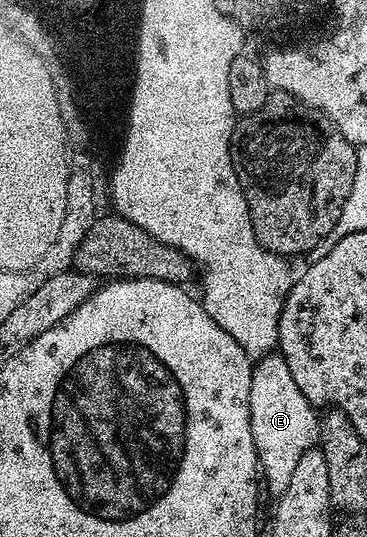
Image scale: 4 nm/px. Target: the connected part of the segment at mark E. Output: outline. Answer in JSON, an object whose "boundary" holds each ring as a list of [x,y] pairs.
{"boundary":[[[270,353],[252,368],[250,381],[250,430],[259,453],[260,470],[265,486],[278,497],[289,485],[297,462],[307,449],[319,440],[318,414],[293,380],[282,354]]]}

